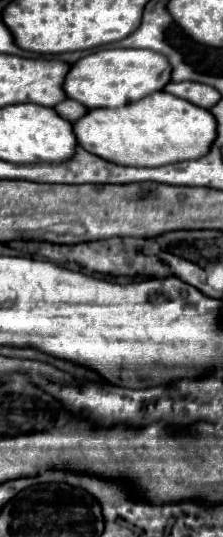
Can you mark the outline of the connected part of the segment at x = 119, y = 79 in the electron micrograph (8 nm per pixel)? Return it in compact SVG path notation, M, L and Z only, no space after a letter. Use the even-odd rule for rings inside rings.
M101 49L79 59L65 77L65 93L69 99L81 101L85 107L123 107L161 91L171 83L171 65L151 49Z

